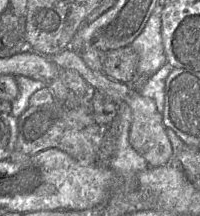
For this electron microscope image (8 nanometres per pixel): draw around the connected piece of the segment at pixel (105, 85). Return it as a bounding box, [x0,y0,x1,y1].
[44,48,173,167]

